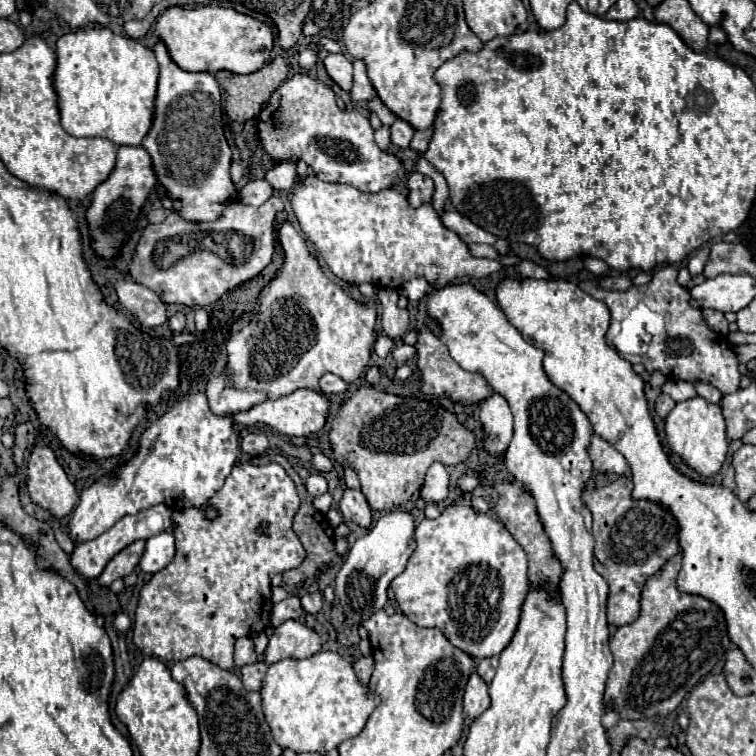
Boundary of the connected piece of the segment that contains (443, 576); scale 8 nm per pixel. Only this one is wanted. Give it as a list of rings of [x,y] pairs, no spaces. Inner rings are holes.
[[[448,506],[436,520],[422,520],[414,532],[416,550],[400,576],[392,580],[396,602],[414,624],[440,628],[444,636],[460,650],[476,660],[498,656],[520,620],[520,606],[528,592],[528,558],[514,536],[490,514],[472,510],[470,506]]]

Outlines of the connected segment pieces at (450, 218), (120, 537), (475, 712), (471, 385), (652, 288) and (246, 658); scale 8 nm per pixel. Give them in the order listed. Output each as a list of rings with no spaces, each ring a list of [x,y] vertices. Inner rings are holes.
[[[444,210],[442,212],[442,222],[444,222],[444,226],[448,230],[456,232],[466,242],[484,242],[484,244],[492,244],[500,254],[508,252],[508,242],[506,240],[496,238],[494,234],[488,234],[486,230],[478,228],[476,224],[472,224],[468,218],[460,216],[456,210]]]
[[[164,504],[152,506],[152,508],[148,508],[148,510],[142,510],[142,512],[138,512],[136,516],[124,516],[124,518],[120,518],[110,530],[106,530],[104,534],[100,534],[98,538],[78,544],[76,550],[74,550],[72,556],[70,556],[70,564],[72,564],[72,568],[74,568],[80,576],[84,576],[84,578],[88,578],[88,580],[94,580],[94,578],[98,578],[98,576],[102,574],[102,570],[104,570],[104,566],[110,562],[110,558],[116,556],[120,550],[124,550],[128,544],[132,544],[132,542],[136,542],[136,540],[140,540],[140,538],[146,540],[146,538],[150,538],[150,536],[156,536],[158,532],[170,530],[172,526],[174,526],[174,522],[172,522],[172,510],[170,510],[168,506],[164,506]]]
[[[472,674],[468,684],[466,684],[466,694],[464,694],[464,714],[470,718],[478,718],[486,708],[490,706],[490,696],[488,696],[488,686],[478,674]]]
[[[420,330],[418,342],[416,342],[416,350],[418,350],[418,372],[422,376],[422,392],[424,394],[436,394],[442,396],[444,392],[454,392],[452,400],[460,400],[462,404],[478,404],[480,400],[484,400],[488,396],[488,384],[480,374],[470,374],[466,370],[462,370],[452,358],[450,352],[446,348],[446,344],[430,330]]]
[[[662,266],[654,272],[654,278],[648,284],[632,286],[626,292],[604,290],[596,280],[580,280],[578,286],[608,304],[610,328],[606,336],[612,338],[612,346],[624,320],[638,320],[638,324],[642,324],[638,336],[642,336],[640,344],[644,346],[644,352],[640,350],[640,356],[636,354],[636,358],[644,364],[648,374],[658,370],[668,380],[700,380],[712,384],[722,394],[732,394],[732,390],[738,390],[740,386],[738,358],[728,340],[706,326],[702,310],[696,310],[690,304],[688,290],[676,282],[676,276],[678,270],[674,266]],[[638,304],[644,304],[644,316],[628,316]]]
[[[238,638],[236,640],[236,652],[234,652],[234,662],[236,668],[242,668],[246,664],[254,664],[256,662],[256,652],[254,652],[254,642],[252,638]]]

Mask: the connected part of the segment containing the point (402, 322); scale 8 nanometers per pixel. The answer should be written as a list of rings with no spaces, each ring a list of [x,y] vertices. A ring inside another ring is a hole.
[[[379,288],[377,293],[382,305],[382,329],[390,338],[398,338],[408,332],[408,310],[398,308],[399,293],[391,288]]]

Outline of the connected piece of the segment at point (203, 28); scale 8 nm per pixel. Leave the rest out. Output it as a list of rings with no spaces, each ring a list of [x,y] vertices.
[[[206,4],[200,8],[168,8],[154,26],[156,36],[166,44],[172,60],[188,72],[218,72],[218,70],[230,70],[234,74],[252,74],[260,68],[264,68],[270,62],[272,50],[274,50],[274,32],[272,26],[266,22],[260,22],[248,14],[242,14],[230,6],[218,6],[218,4]]]

